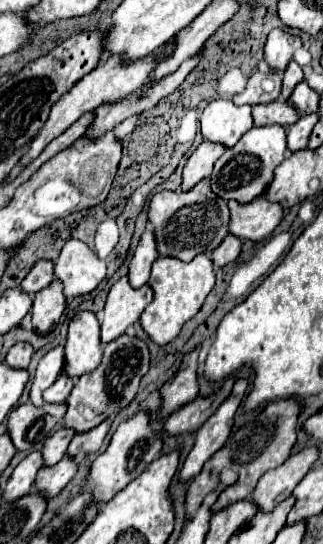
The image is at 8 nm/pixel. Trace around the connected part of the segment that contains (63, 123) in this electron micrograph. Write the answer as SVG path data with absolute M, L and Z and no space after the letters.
M152 52L150 56L142 58L140 62L134 62L126 68L120 66L120 60L116 56L100 62L90 74L86 74L70 92L66 92L54 106L52 106L52 112L50 112L50 118L46 120L46 124L40 128L40 132L34 136L34 140L28 144L28 150L22 154L18 166L20 168L26 168L34 158L40 156L40 152L56 138L60 136L62 132L66 132L68 126L72 126L82 114L86 112L92 112L96 110L96 106L102 106L102 104L108 104L108 102L116 102L116 98L128 98L128 94L134 94L138 92L144 82L148 80L150 72L152 72L152 66L156 66L156 52Z

